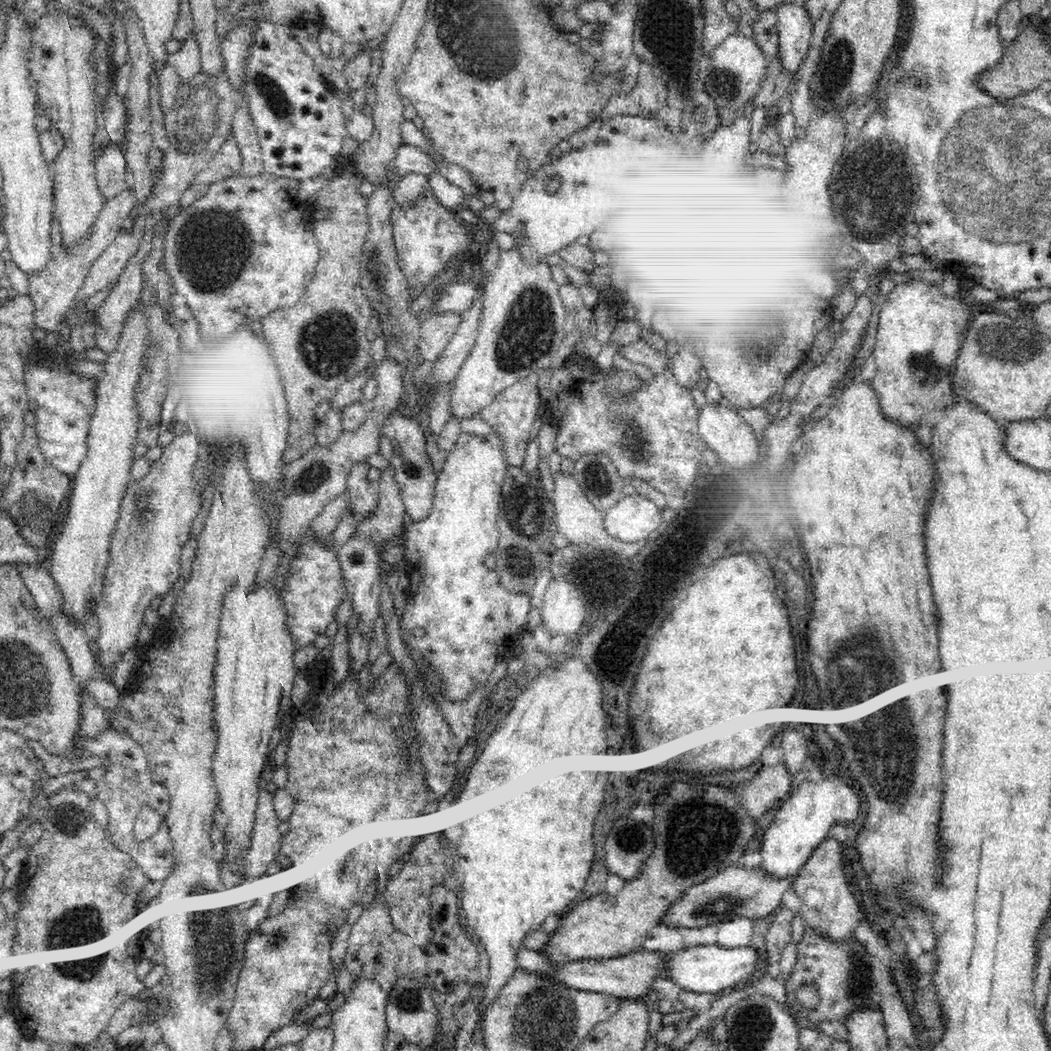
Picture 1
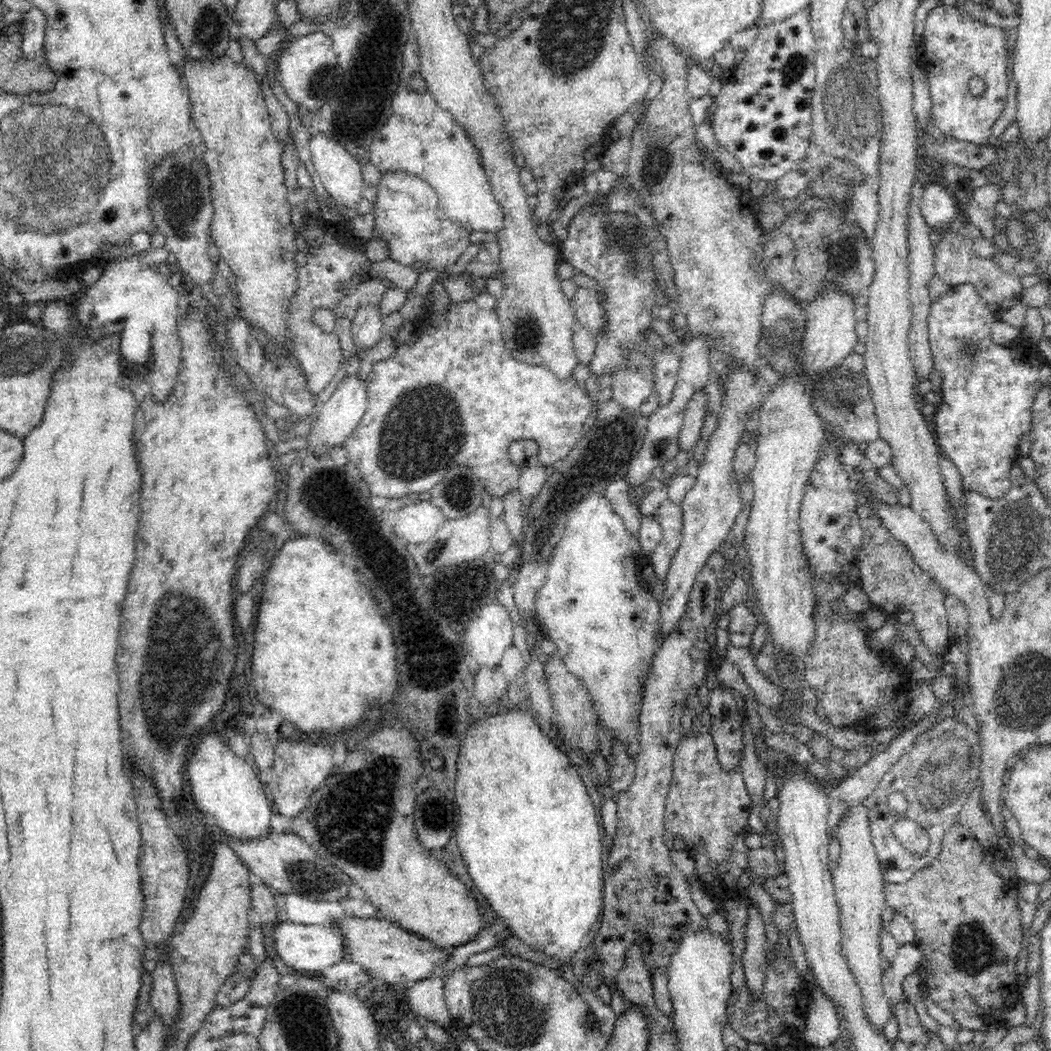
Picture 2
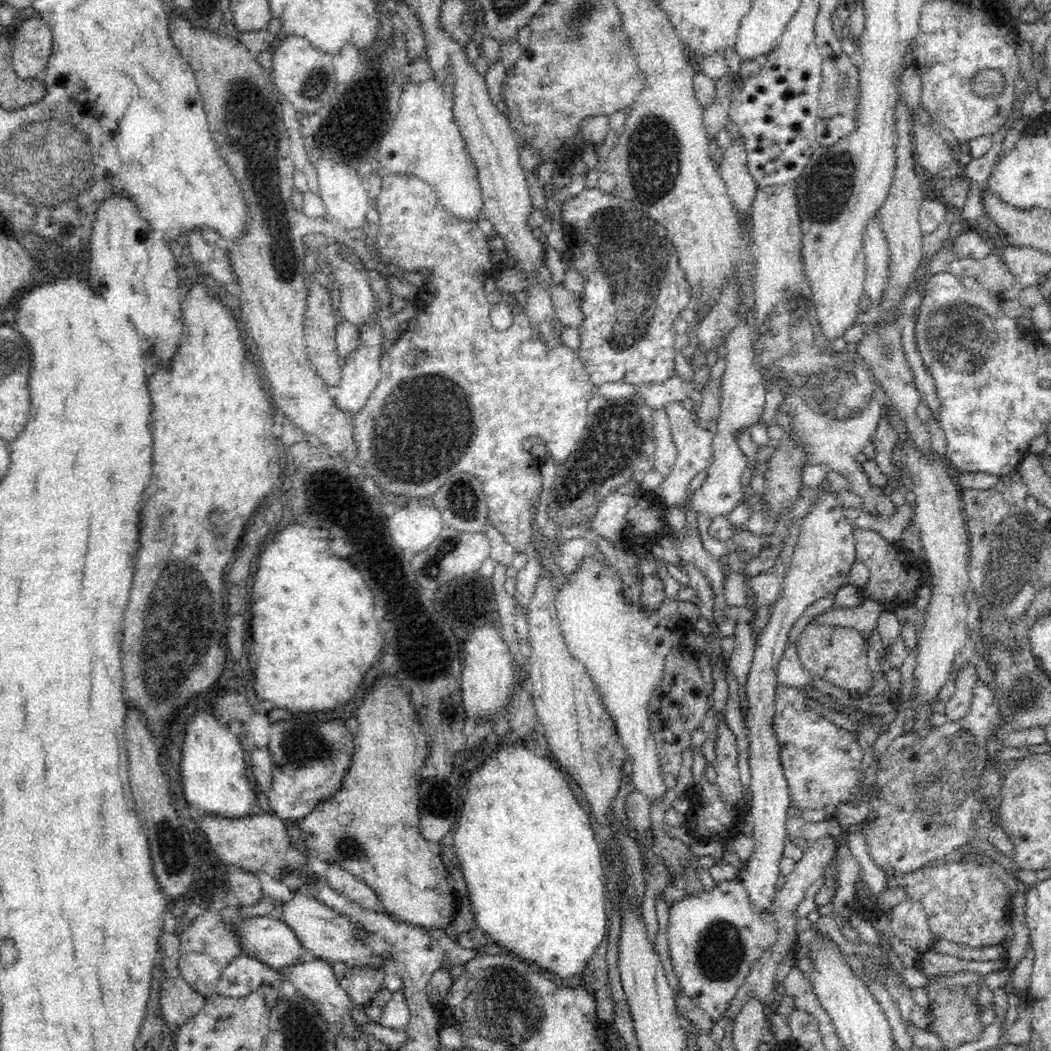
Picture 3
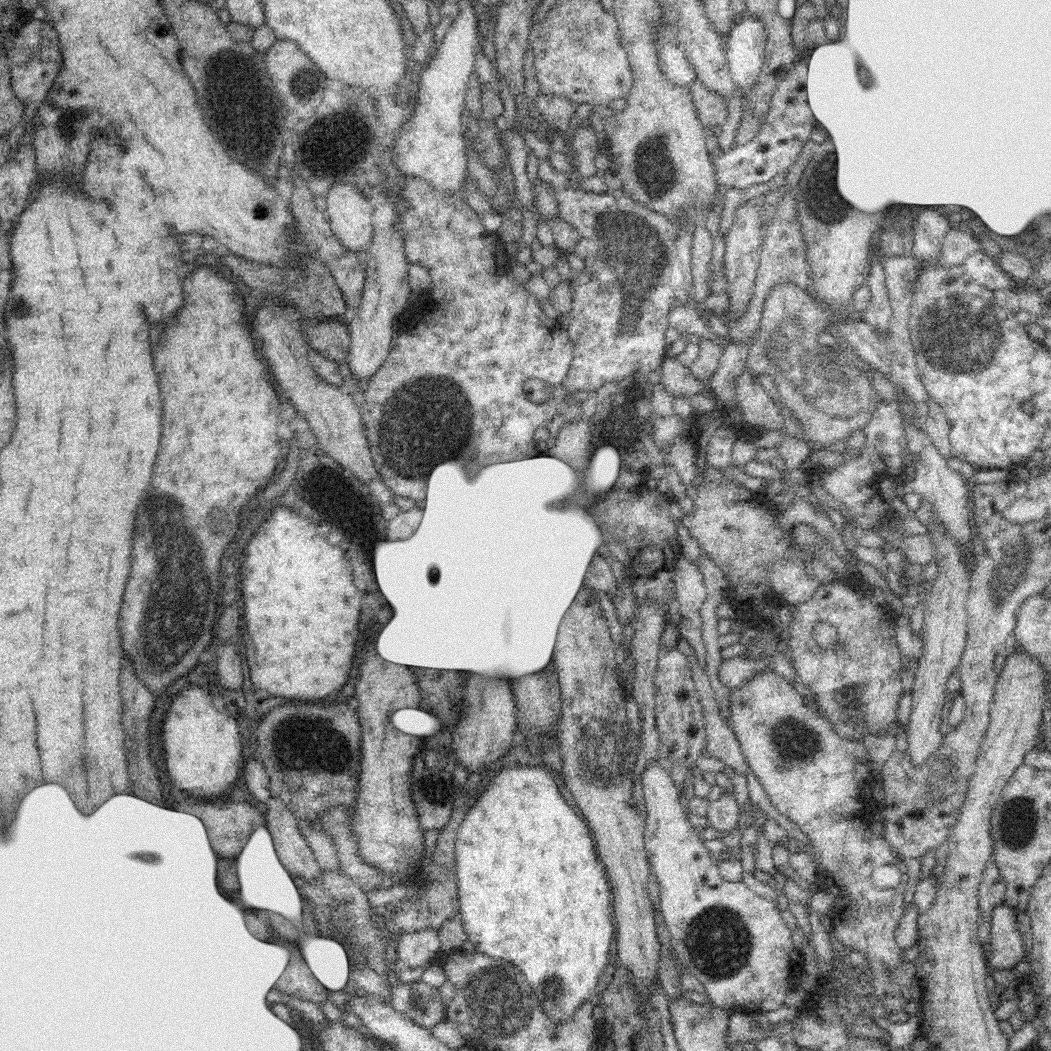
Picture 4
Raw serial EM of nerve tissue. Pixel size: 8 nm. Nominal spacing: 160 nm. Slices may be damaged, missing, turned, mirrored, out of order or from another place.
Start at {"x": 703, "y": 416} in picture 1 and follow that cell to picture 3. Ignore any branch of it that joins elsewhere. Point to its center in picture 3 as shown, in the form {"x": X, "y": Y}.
{"x": 362, "y": 371}

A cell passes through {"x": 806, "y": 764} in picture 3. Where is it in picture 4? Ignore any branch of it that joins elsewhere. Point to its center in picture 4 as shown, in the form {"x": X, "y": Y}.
{"x": 813, "y": 776}

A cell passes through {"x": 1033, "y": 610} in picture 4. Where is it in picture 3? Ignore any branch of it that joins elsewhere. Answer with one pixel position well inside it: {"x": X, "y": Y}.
{"x": 1050, "y": 638}

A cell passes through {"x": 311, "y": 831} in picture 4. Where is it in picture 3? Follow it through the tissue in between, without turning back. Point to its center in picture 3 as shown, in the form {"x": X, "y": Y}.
{"x": 343, "y": 882}

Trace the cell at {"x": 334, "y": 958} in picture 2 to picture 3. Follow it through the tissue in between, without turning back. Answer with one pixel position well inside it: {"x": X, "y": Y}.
{"x": 271, "y": 941}

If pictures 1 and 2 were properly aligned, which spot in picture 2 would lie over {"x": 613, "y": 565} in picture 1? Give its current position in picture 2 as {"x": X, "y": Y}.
{"x": 438, "y": 564}

